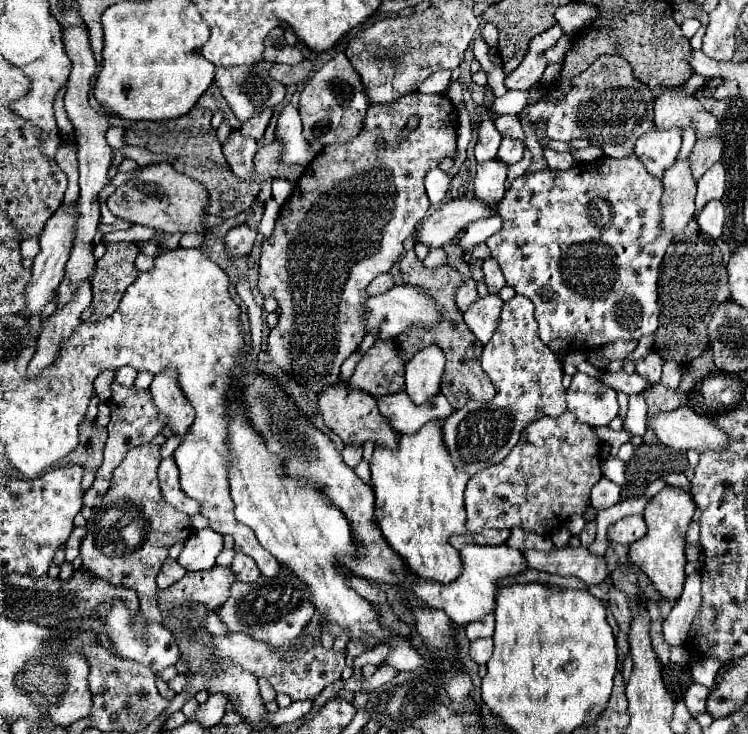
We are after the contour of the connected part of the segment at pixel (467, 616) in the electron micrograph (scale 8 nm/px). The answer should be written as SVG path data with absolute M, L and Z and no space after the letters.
M465 545L461 549L461 559L463 559L463 573L453 583L441 585L441 583L425 581L417 577L417 581L409 585L419 599L423 599L433 609L443 609L451 617L451 621L457 625L467 625L467 623L479 621L483 615L493 613L497 583L505 577L515 577L527 571L527 561L523 553L507 545L495 545L495 547Z

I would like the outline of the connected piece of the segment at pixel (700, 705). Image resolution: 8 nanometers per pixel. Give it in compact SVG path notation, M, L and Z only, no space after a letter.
M693 683L693 685L687 689L683 701L685 701L685 705L687 705L687 709L689 709L689 713L691 713L693 717L697 717L699 713L705 711L707 695L709 695L709 689L703 687L703 685L699 685L699 683Z

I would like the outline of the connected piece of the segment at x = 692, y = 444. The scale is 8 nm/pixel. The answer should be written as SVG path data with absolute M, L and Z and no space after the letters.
M679 407L649 417L647 427L657 433L657 439L663 445L677 451L721 451L729 445L729 435L713 425L705 415L691 411L691 407Z

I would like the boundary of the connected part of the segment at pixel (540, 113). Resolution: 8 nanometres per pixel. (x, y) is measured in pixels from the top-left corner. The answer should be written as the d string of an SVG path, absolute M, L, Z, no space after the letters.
M623 57L595 59L585 73L573 79L573 87L565 99L557 103L539 101L527 105L523 113L531 123L545 119L551 139L589 139L593 145L601 147L607 157L617 159L633 155L635 141L655 127L651 91L633 79L631 65Z

